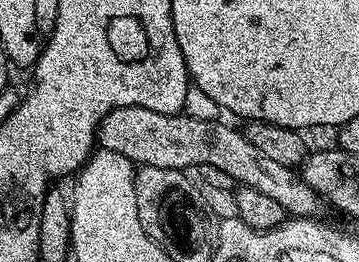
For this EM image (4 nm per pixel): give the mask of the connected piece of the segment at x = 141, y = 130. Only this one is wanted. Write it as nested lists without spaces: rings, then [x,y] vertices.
[[[143,106],[113,108],[101,119],[95,140],[100,147],[123,154],[135,166],[159,166],[160,168],[200,169],[201,165],[215,166],[238,185],[268,194],[285,213],[293,218],[313,218],[323,208],[323,201],[294,169],[275,162],[256,146],[247,142],[244,131],[220,124],[217,120],[200,120],[197,116],[159,114]]]

